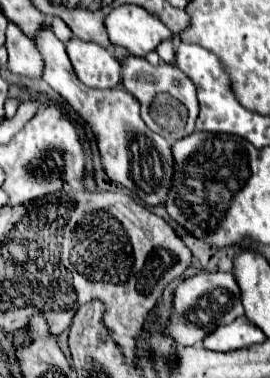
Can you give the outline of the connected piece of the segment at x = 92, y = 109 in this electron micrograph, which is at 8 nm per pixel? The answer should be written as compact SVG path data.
M41 29L35 45L45 61L43 79L65 99L65 103L83 119L83 125L93 131L97 149L101 155L101 165L111 181L129 187L147 205L161 205L167 201L169 183L173 179L173 155L171 145L165 137L153 133L139 115L139 101L127 91L115 89L91 89L83 85L65 51L65 45L53 35L51 29Z

